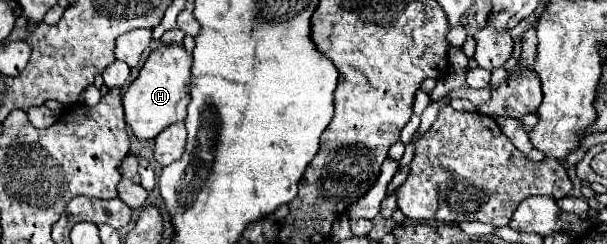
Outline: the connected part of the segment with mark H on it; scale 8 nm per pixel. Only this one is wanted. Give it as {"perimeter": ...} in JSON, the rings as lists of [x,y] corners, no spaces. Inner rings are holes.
{"perimeter":[[[161,46],[151,52],[139,76],[131,82],[131,86],[123,94],[125,122],[137,140],[141,142],[153,140],[161,130],[185,118],[185,110],[189,106],[191,64],[193,64],[191,54],[187,54],[185,48],[181,46]]]}

